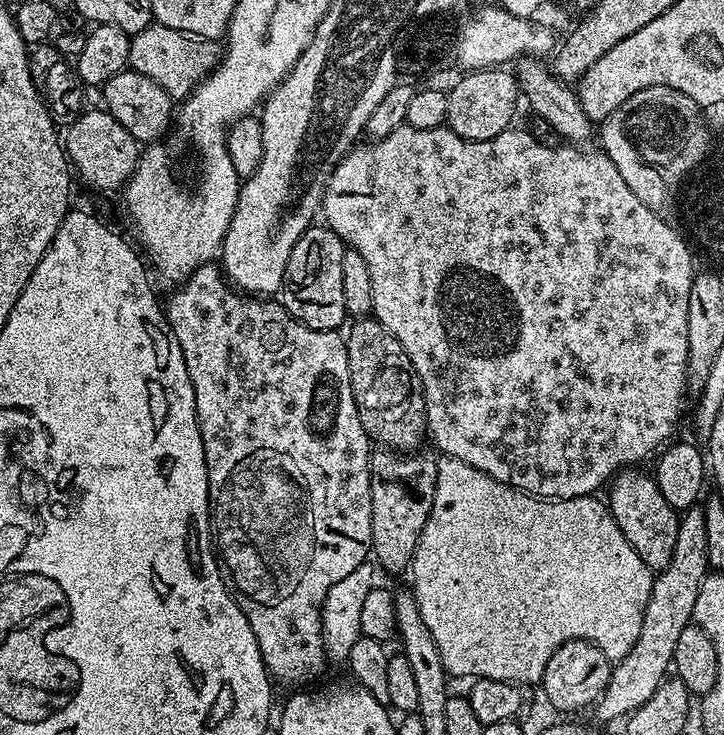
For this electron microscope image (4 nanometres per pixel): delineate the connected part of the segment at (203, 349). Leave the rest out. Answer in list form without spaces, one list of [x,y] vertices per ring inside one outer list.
[[[215,263],[203,264],[196,269],[172,297],[166,300],[166,315],[172,333],[178,338],[186,370],[196,399],[196,421],[200,427],[200,437],[204,447],[204,457],[208,467],[208,527],[212,538],[212,547],[220,566],[220,576],[224,585],[236,599],[236,605],[246,614],[250,630],[258,642],[268,675],[273,681],[281,680],[284,684],[304,686],[324,668],[326,645],[322,627],[322,609],[324,599],[334,586],[334,582],[346,578],[358,570],[358,566],[369,559],[372,551],[372,503],[370,502],[370,439],[359,421],[359,410],[351,389],[350,365],[347,361],[345,337],[339,331],[323,332],[314,330],[298,322],[284,309],[283,304],[272,298],[261,298],[251,294],[241,294],[226,279]]]

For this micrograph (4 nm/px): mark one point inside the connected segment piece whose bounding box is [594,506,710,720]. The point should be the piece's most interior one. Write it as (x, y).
(637, 676)

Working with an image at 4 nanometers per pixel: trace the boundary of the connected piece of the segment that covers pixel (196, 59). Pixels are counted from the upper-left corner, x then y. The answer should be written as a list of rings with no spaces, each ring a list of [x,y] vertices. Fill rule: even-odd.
[[[153,21],[130,38],[128,63],[131,71],[157,82],[175,101],[191,95],[200,84],[223,61],[223,45],[219,41],[189,36],[165,24]]]

